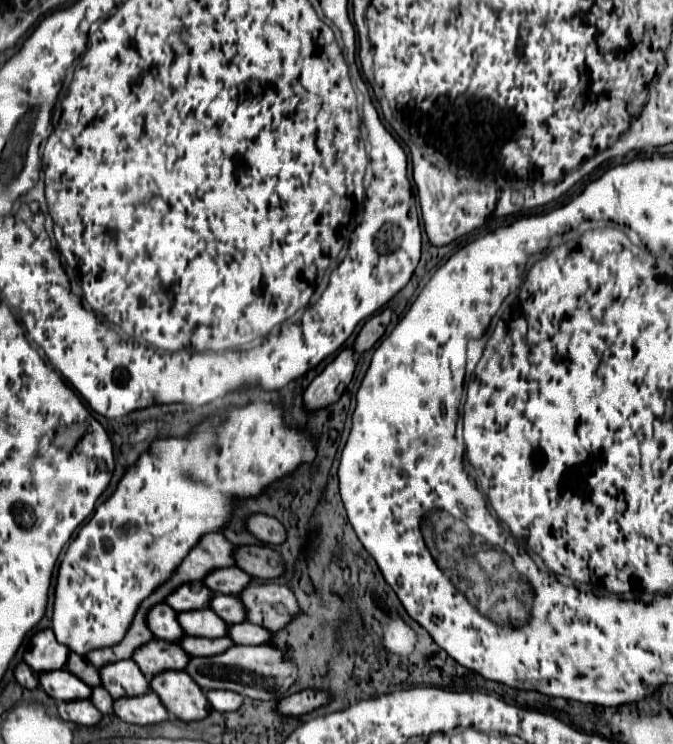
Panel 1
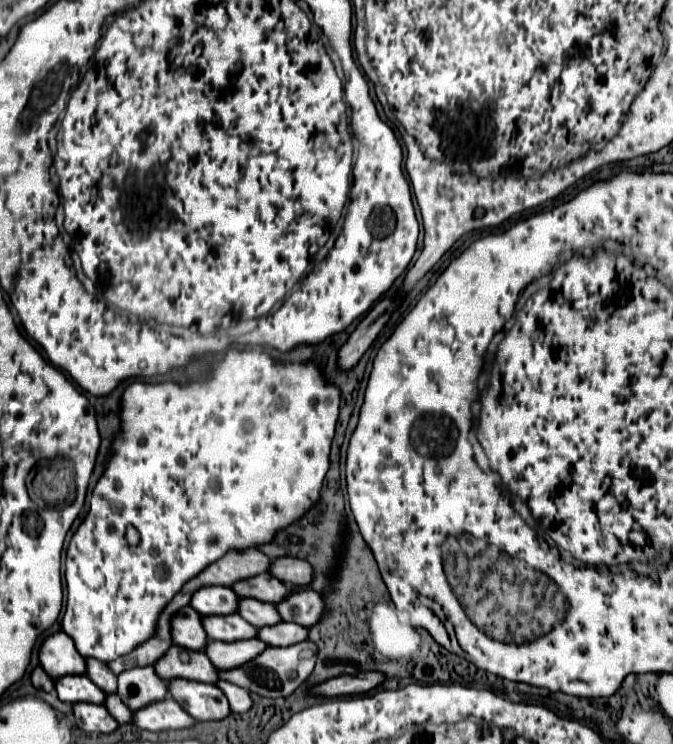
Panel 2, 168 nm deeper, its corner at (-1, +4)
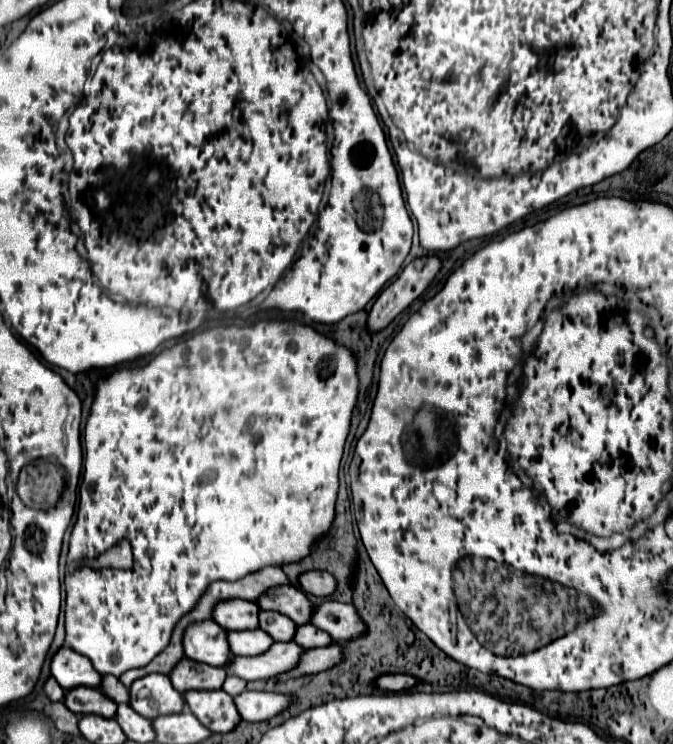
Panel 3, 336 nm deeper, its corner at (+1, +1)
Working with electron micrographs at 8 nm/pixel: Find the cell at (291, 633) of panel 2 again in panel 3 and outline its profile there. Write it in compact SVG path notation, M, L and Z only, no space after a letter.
M307 624L307 626L299 626L297 628L295 642L299 646L303 646L303 648L319 648L319 646L333 644L333 638L325 630L319 630L313 624Z

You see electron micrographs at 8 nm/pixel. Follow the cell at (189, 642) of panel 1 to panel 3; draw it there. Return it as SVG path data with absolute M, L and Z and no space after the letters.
M275 642L265 654L249 656L249 658L235 656L227 670L237 674L243 680L273 678L273 676L293 670L293 666L297 666L297 662L301 660L299 656L303 652L305 648L297 646L295 642Z

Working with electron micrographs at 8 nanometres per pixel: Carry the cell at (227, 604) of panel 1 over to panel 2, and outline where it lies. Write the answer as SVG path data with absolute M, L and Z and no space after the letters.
M239 599L239 615L251 623L253 627L265 627L265 625L275 625L281 621L277 609L273 603L265 601L255 601L255 599Z

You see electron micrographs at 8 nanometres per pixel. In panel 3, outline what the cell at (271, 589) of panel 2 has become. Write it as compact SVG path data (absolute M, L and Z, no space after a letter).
M277 586L271 588L267 594L263 594L257 602L261 610L277 610L285 616L289 616L297 626L309 624L313 616L313 602L295 586Z

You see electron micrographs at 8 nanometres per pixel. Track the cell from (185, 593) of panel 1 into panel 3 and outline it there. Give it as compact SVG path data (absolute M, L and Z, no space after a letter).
M225 600L213 610L213 620L225 630L255 630L259 628L259 610L255 602Z

